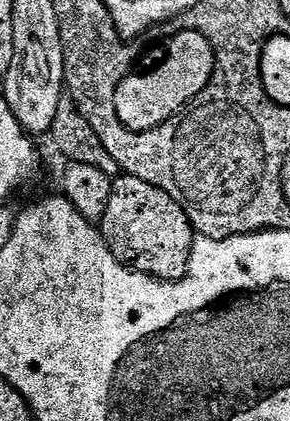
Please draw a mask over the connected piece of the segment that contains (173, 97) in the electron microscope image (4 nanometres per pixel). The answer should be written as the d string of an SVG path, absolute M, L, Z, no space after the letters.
M180 32L171 36L166 47L152 50L147 59L146 71L141 75L127 74L121 83L117 84L118 97L114 101L118 109L118 117L125 130L144 132L169 122L181 114L192 102L195 102L210 86L218 66L218 56L213 44L198 32Z

